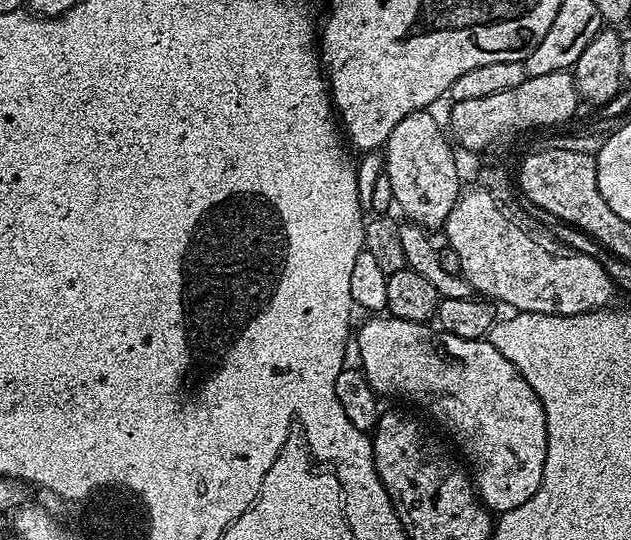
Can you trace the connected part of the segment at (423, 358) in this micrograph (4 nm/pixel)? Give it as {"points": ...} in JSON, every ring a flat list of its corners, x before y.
{"points":[[375,314,359,328,359,360,361,371,380,397,400,396,415,404,424,404,427,412,455,439,469,465,469,475,484,508,495,514,517,510,521,502,529,502,541,486,545,470,547,427,545,410,529,382,497,350,490,339,466,340,450,337,451,348,439,344,431,324,414,324,390,314]]}

